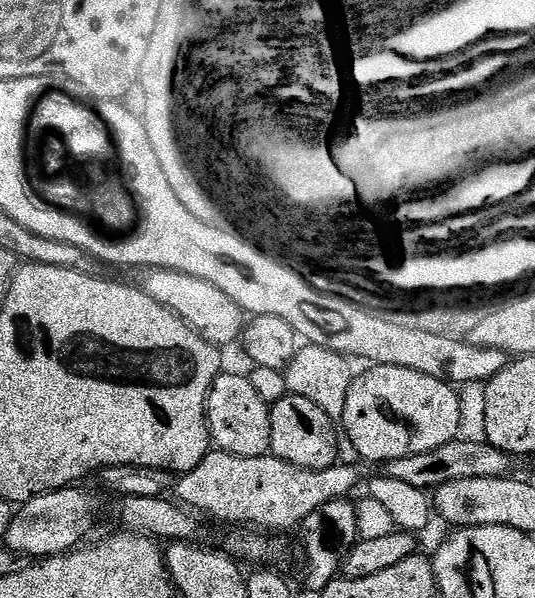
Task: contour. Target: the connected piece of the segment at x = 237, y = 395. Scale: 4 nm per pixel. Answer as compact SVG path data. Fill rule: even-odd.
M226 370L214 379L206 399L206 425L210 428L213 447L219 452L240 458L256 458L270 452L270 405L261 400L260 394L256 394L249 375L237 376Z

